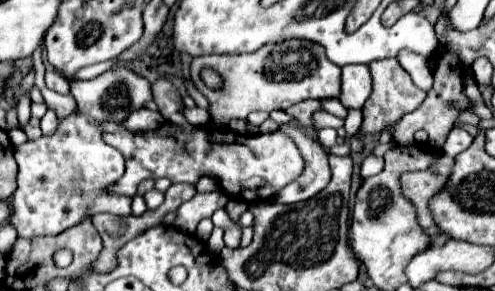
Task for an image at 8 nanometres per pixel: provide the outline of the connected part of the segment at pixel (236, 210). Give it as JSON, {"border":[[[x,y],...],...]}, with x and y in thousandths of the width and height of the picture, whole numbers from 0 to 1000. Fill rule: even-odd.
{"border":[[[465,687],[461,708],[457,708],[457,729],[461,729],[465,756],[477,763],[477,770],[481,770],[481,756],[485,756],[489,729],[497,729],[497,722],[501,722],[501,701],[497,701],[497,694],[477,694],[477,687]]]}

